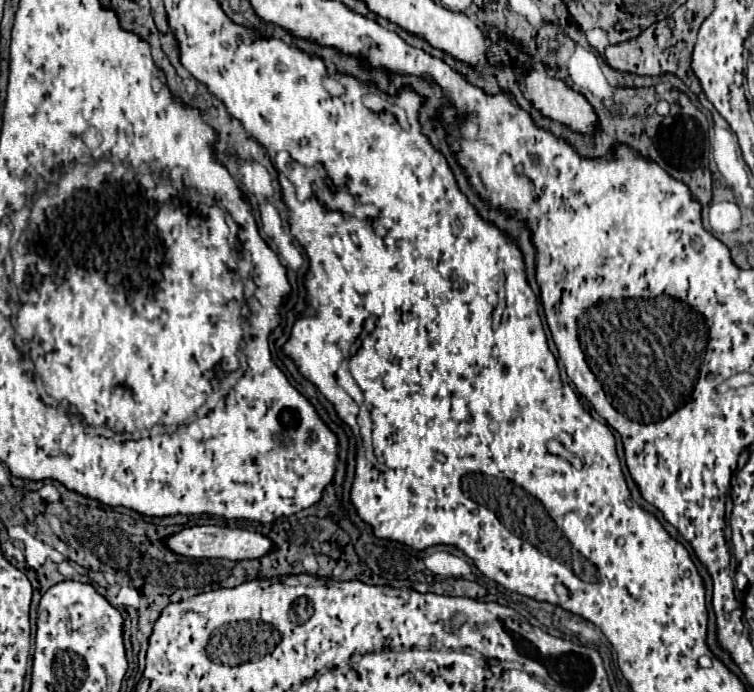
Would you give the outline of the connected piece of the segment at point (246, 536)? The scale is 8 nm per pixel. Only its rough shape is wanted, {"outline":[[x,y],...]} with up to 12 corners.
{"outline":[[217,525],[187,527],[165,545],[185,557],[259,559],[269,537]]}

